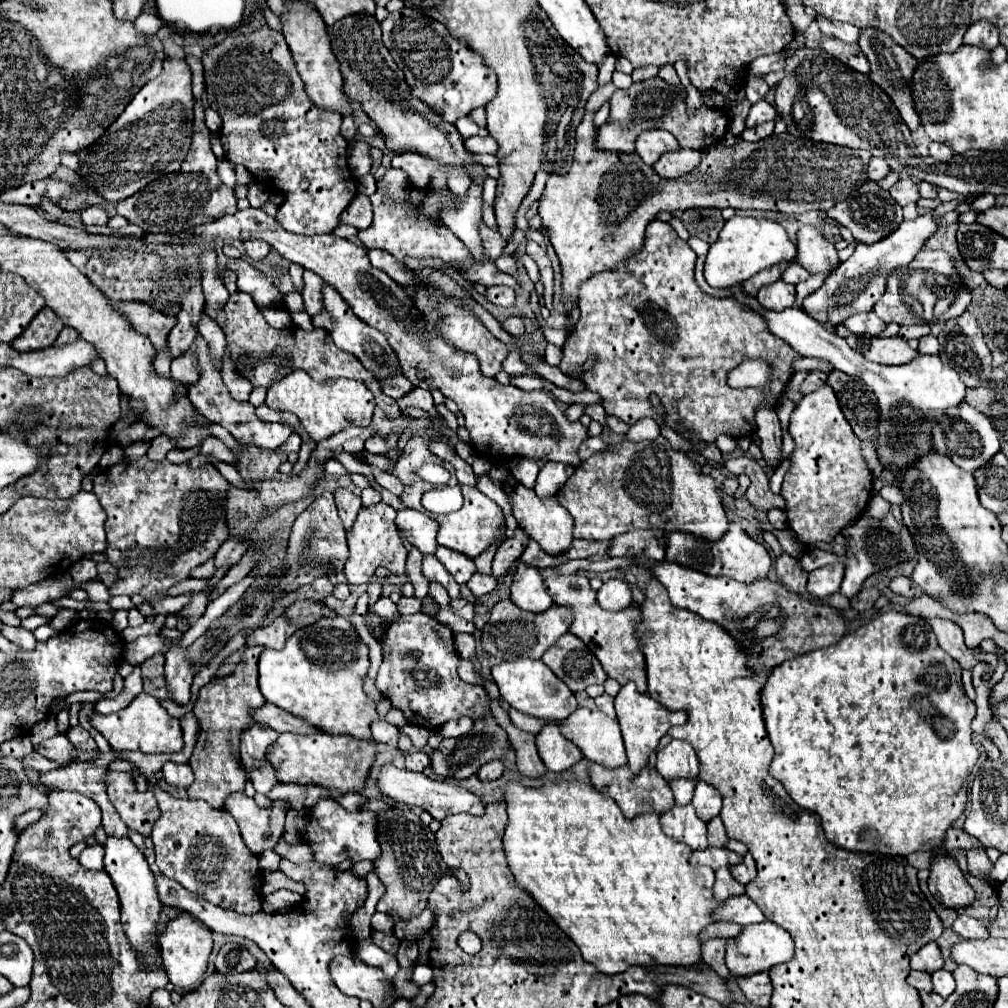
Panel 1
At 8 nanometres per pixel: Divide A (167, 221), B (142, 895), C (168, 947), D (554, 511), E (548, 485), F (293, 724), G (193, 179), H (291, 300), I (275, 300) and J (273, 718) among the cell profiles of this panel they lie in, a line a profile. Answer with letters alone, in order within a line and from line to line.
A G
B
C
D
E
F J
H
I

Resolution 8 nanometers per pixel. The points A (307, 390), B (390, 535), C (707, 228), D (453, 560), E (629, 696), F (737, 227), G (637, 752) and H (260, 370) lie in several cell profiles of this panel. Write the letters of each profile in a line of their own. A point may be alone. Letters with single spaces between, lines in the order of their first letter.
A
B
C
D
E G
F
H

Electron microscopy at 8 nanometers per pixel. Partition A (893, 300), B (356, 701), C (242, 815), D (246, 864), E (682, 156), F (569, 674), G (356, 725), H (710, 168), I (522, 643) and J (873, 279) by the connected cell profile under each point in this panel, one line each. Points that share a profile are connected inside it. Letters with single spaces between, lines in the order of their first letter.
A
B G
C
D
E
F
H
I
J

